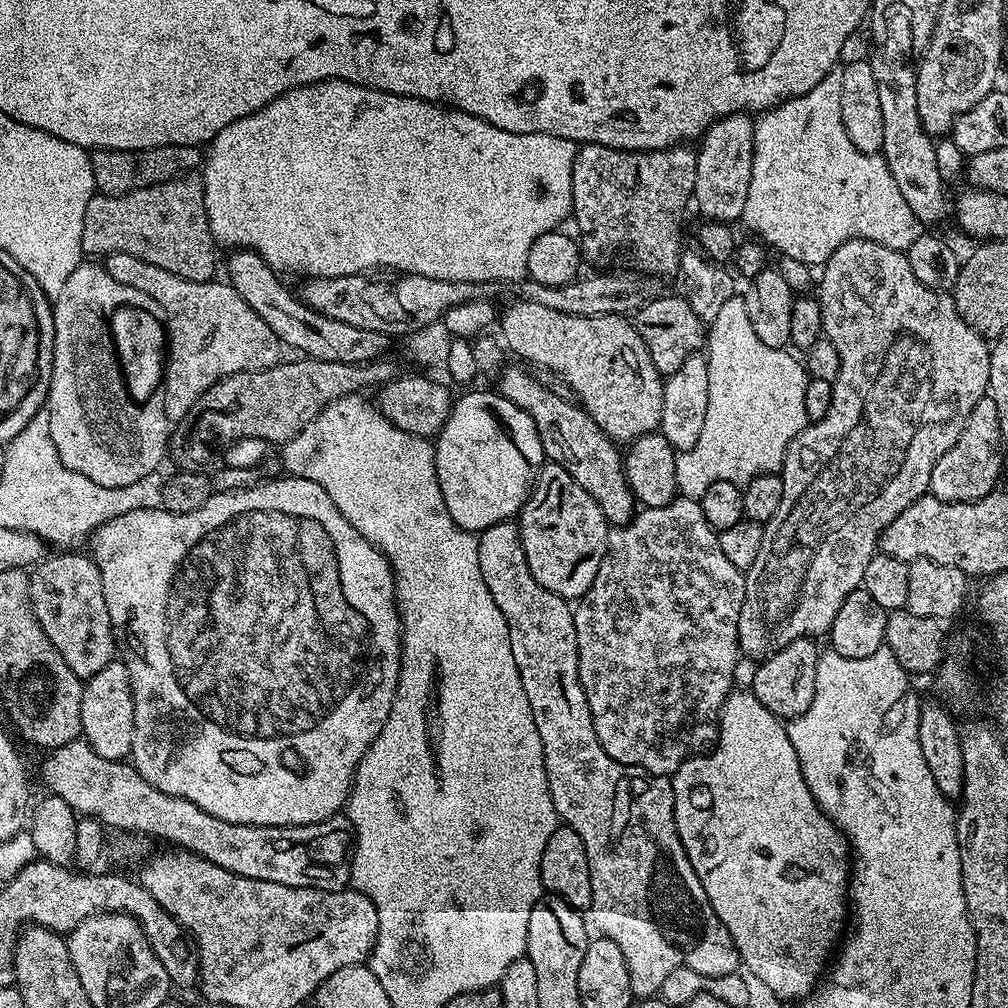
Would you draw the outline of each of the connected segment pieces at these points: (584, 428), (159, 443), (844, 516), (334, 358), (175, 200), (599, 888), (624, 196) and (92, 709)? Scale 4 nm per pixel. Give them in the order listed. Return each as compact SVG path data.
M509 363L502 369L494 384L495 391L514 402L514 406L526 410L530 418L534 418L538 436L542 438L545 457L566 469L574 482L578 482L578 486L582 486L582 490L586 490L586 494L598 502L598 510L602 510L609 525L628 523L637 511L638 501L628 485L622 452L616 441L596 425L594 418L590 418L590 414L579 403L573 402L567 395L559 396L554 389L535 380L527 372L527 367L516 364Z
M82 262L80 265L74 270L74 274L70 274L70 278L66 278L66 286L62 286L62 294L58 294L54 298L54 303L52 305L52 317L54 318L54 362L52 363L52 377L50 378L50 390L48 391L48 399L46 401L46 410L50 414L50 438L54 438L54 450L58 450L58 458L62 462L62 466L66 466L70 470L74 470L78 474L82 474L86 478L90 478L90 482L98 482L98 486L106 486L107 488L117 488L118 486L130 486L130 482L138 482L142 478L146 478L146 474L150 474L151 472L157 471L161 466L160 463L163 462L164 456L166 460L166 453L169 451L169 437L170 437L170 421L168 419L167 414L164 412L164 390L163 387L158 390L153 390L153 392L148 392L148 396L146 398L136 398L134 396L134 392L132 392L132 388L130 388L130 382L128 380L96 380L94 376L94 360L92 358L86 358L86 326L90 324L90 320L94 318L94 292L112 292L112 288L121 288L123 285L122 282L118 282L113 278L112 275L108 273L107 267L103 263L100 262Z
M844 240L842 246L830 254L828 263L823 265L818 276L818 299L822 310L822 326L824 336L830 342L834 342L834 350L838 350L840 365L838 374L832 381L832 397L830 398L830 410L826 410L826 418L809 423L802 431L788 443L788 449L784 455L782 475L782 503L778 505L778 511L774 518L770 518L764 525L762 534L762 550L758 550L758 558L754 558L754 566L746 569L744 585L746 586L746 598L742 602L742 614L738 620L738 642L740 651L745 657L757 662L772 656L778 650L782 650L790 642L801 638L820 638L820 635L831 633L834 617L842 602L846 602L846 594L850 594L855 588L864 583L866 566L870 566L870 558L878 555L880 547L880 535L910 506L910 502L925 495L930 486L930 474L934 474L934 466L954 442L962 434L966 422L970 418L970 410L978 406L983 396L988 395L988 383L990 382L990 344L985 337L978 335L966 321L958 314L958 306L954 298L947 291L931 289L918 282L910 268L910 262L904 252L894 250L890 246L882 246L873 240Z
M242 248L231 253L228 260L227 283L231 284L236 291L274 330L274 334L280 339L285 349L293 348L293 353L303 354L314 360L325 360L326 362L342 362L343 364L370 364L373 360L379 360L385 355L384 352L390 344L390 338L381 332L374 330L362 330L350 326L350 322L338 322L329 316L318 314L310 306L306 306L299 295L294 294L283 284L281 277L275 268L264 261L258 253L251 248Z
M181 174L173 180L148 184L145 188L135 188L133 192L121 196L92 196L90 206L86 206L86 218L82 222L82 250L92 258L106 258L115 252L134 254L134 258L142 258L142 262L154 262L154 266L162 266L162 270L170 270L170 274L186 278L190 282L213 279L217 275L218 245L212 239L212 231L208 225L203 179L196 174Z
M503 520L494 526L490 526L478 536L478 566L482 570L482 578L485 586L490 590L494 602L498 602L498 610L504 616L504 624L510 630L510 656L514 658L514 666L518 666L518 678L522 678L522 690L526 690L526 698L530 702L530 710L534 714L534 726L538 726L538 734L542 738L542 750L544 751L544 765L546 766L546 778L550 786L552 801L556 807L557 817L567 827L572 828L578 838L586 846L586 858L590 866L590 886L592 887L592 906L590 915L591 923L596 923L595 931L599 935L610 938L618 942L618 950L622 950L622 956L626 958L626 968L630 970L630 986L632 987L633 997L645 998L655 997L660 991L662 982L666 982L666 977L682 967L693 968L698 974L703 976L731 976L741 967L740 952L734 946L730 930L722 926L718 914L714 914L714 906L710 906L710 898L706 898L706 890L702 882L698 882L698 874L694 866L690 866L690 858L680 841L680 835L676 829L676 819L674 818L674 794L672 793L672 781L667 776L656 776L652 772L647 772L645 768L630 766L610 758L606 750L602 750L602 742L598 742L598 734L592 725L592 715L590 706L586 702L586 694L582 690L582 682L578 678L578 638L574 630L574 612L570 607L569 601L562 599L558 594L546 590L530 574L526 554L522 550L520 541L519 523L512 520Z
M581 144L576 149L576 157L574 158L574 170L572 171L572 216L574 217L574 221L576 220L576 228L580 231L580 236L578 235L578 243L580 246L580 250L585 261L588 260L592 264L604 264L607 260L612 260L615 258L619 252L629 252L632 255L632 264L637 273L647 274L652 278L660 278L656 276L672 276L675 277L677 275L678 269L680 267L681 253L682 253L682 245L680 246L680 215L684 212L684 207L687 204L690 204L690 201L693 199L692 191L694 190L694 174L696 173L696 152L693 149L688 149L691 147L688 146L677 146L675 148L663 148L662 150L650 150L649 152L631 152L630 150L622 150L621 148L611 148L610 146L602 146L601 144Z
M113 658L98 674L84 681L82 690L82 738L102 758L127 761L134 742L134 698L130 686L130 672L123 659Z

